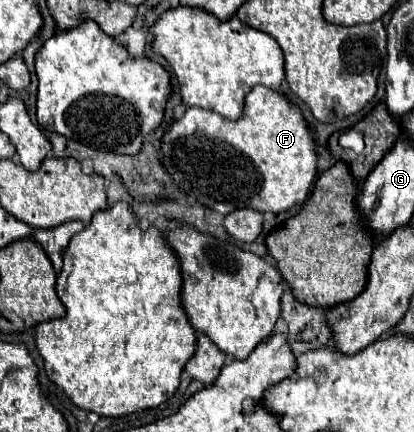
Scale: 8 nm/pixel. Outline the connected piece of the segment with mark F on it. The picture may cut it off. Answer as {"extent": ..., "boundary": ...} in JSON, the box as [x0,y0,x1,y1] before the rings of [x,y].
{"extent":[161,86,317,216],"boundary":[[[255,86],[255,90],[247,94],[243,114],[237,120],[225,120],[203,108],[187,108],[185,116],[175,120],[161,138],[161,162],[181,192],[193,194],[193,198],[205,208],[227,216],[237,208],[285,212],[295,204],[303,204],[315,182],[317,154],[301,110],[279,92]]]}

